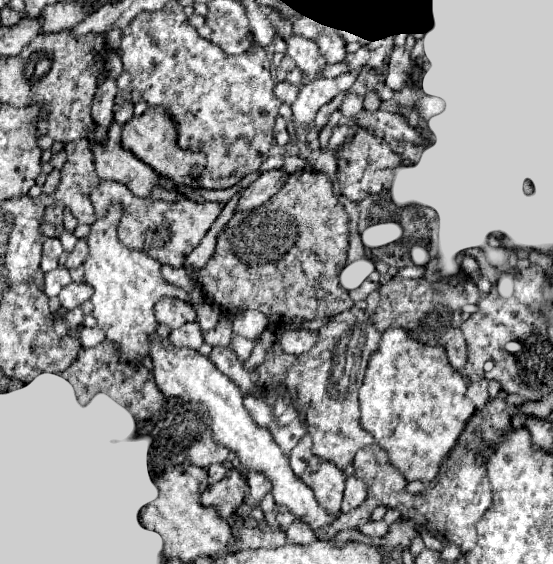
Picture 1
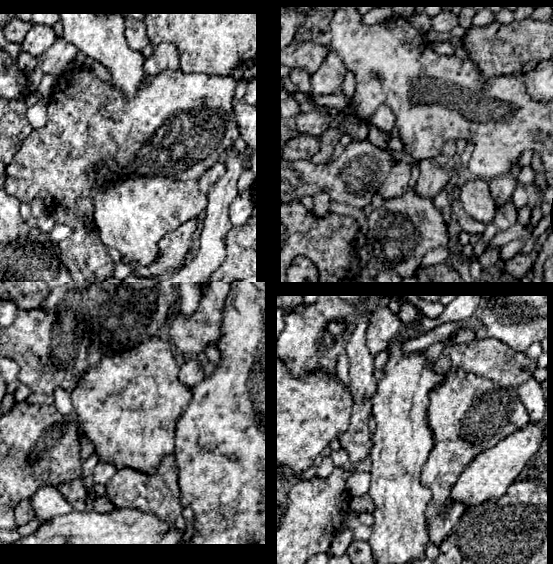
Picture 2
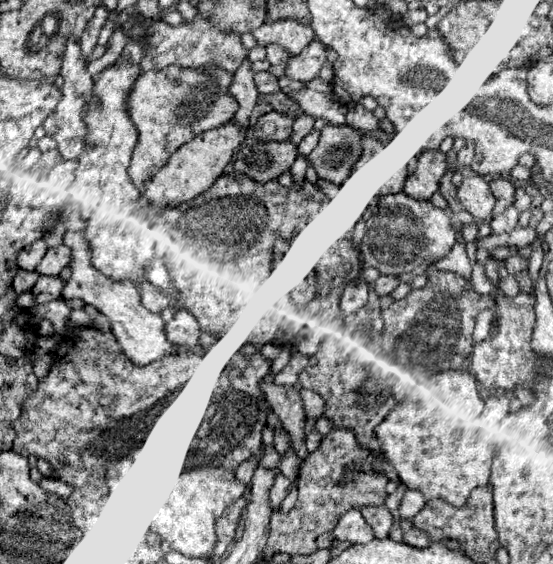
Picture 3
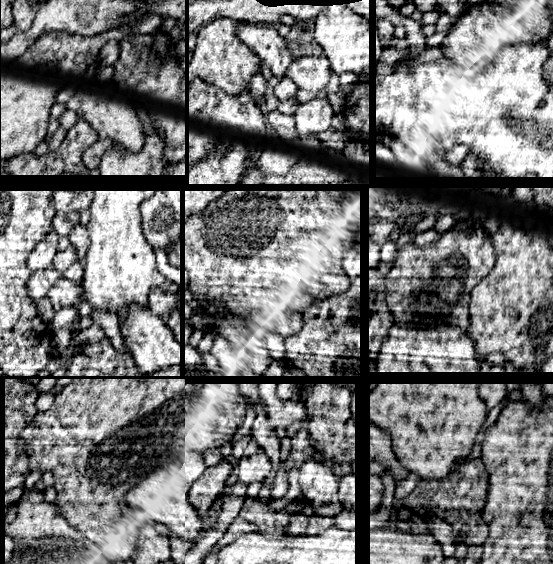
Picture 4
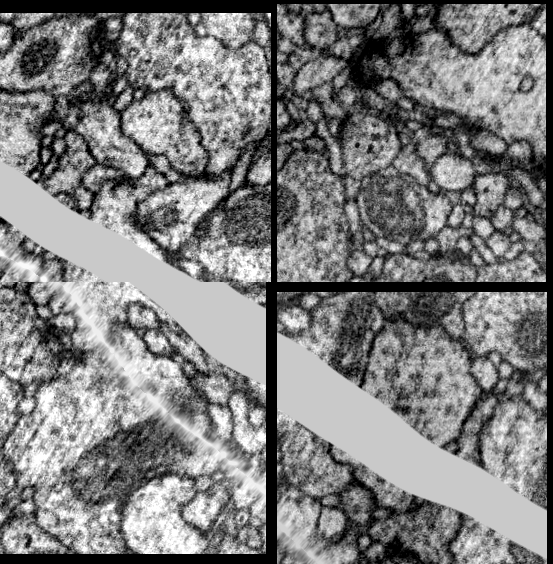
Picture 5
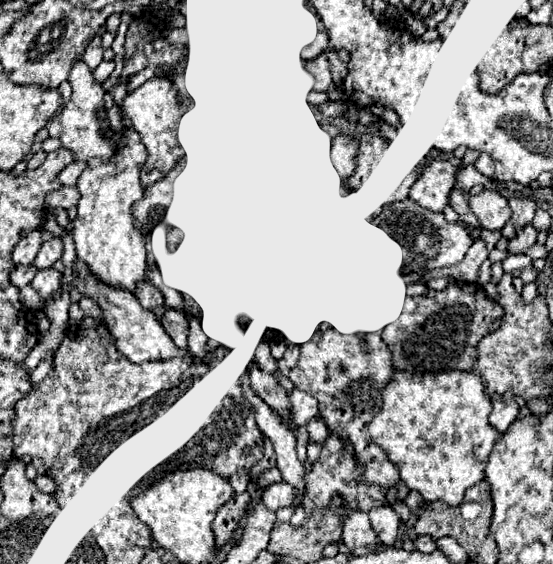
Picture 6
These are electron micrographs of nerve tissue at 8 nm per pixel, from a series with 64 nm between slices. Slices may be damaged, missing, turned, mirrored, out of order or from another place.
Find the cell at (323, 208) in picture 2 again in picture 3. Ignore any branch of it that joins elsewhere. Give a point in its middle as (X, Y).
(299, 170)

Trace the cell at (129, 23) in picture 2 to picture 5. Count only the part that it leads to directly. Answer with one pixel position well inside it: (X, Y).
(139, 317)

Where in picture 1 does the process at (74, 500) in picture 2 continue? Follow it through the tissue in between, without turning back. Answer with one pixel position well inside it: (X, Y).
(356, 492)

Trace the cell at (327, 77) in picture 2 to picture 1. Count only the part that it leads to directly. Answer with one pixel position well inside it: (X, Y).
(318, 93)

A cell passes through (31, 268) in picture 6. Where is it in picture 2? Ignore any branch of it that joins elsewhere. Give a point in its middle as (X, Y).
(14, 32)

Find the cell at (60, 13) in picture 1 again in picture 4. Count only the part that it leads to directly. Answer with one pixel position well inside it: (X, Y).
(68, 10)

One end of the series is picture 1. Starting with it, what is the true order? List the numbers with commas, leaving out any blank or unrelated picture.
1, 5, 4, 6, 3, 2

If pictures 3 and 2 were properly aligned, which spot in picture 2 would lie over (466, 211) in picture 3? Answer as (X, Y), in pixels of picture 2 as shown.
(467, 214)

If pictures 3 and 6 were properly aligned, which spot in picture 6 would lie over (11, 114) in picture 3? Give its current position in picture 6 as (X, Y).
(18, 116)

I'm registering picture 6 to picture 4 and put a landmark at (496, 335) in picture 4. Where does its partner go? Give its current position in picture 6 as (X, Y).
(507, 376)

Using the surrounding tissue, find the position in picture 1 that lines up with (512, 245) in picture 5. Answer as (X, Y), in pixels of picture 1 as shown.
(518, 261)

